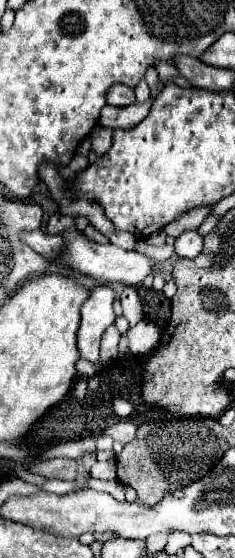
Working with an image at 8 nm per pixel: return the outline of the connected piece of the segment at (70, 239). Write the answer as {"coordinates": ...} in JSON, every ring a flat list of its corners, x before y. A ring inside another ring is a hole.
{"coordinates":[[71,231,71,233,63,233,65,237,65,249,63,249,63,261,75,269,75,271,81,271,85,275,91,275,93,279,97,279,99,283,115,283,115,281,121,281,121,283,127,283,127,285,141,285,145,281,147,275,153,273,155,269,155,263,151,257,143,255,143,253,137,253,137,251,127,251,127,249,121,249,121,247,115,247,115,245,99,245,99,243,91,243,85,235,77,233,77,231]]}

